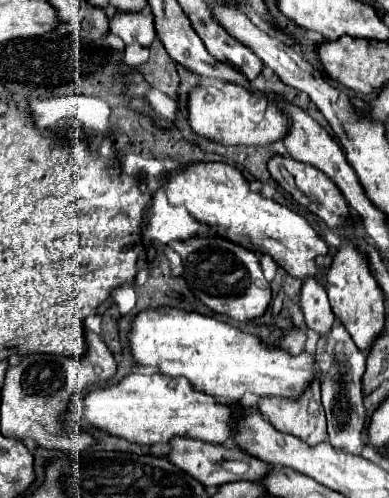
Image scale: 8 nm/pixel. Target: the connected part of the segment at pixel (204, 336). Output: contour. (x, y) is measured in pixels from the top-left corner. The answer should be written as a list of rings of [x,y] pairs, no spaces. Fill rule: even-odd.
[[[178,308],[140,312],[132,324],[130,348],[140,366],[154,366],[166,376],[186,376],[194,388],[230,402],[238,402],[246,392],[262,398],[298,398],[314,380],[320,380],[312,354],[290,356],[282,348],[270,348],[256,336],[244,334],[226,322]]]

